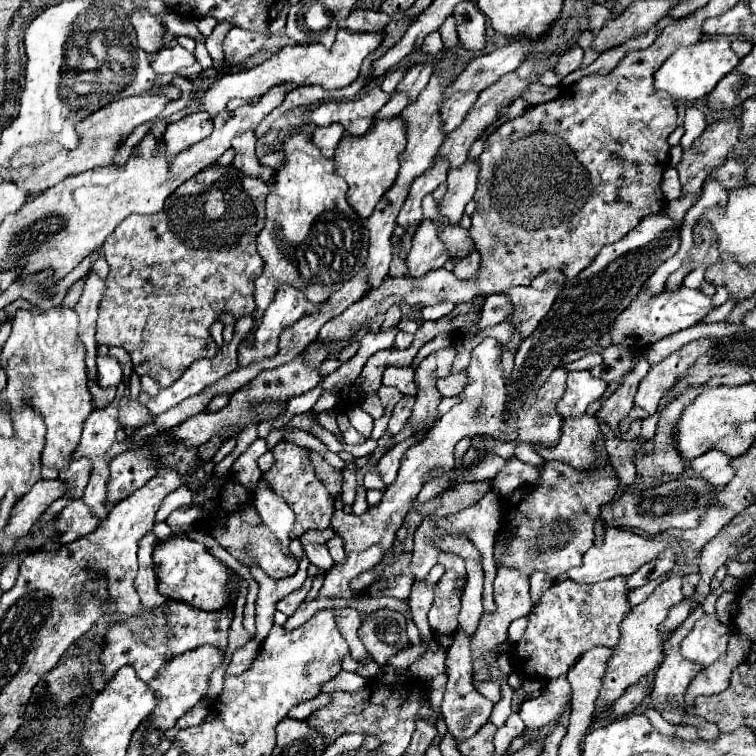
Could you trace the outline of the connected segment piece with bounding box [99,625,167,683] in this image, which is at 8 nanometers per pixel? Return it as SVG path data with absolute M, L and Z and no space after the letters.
M115 625L105 635L99 665L107 679L111 679L119 667L131 665L137 675L149 683L165 669L167 657L141 643L141 639L137 639L125 625Z

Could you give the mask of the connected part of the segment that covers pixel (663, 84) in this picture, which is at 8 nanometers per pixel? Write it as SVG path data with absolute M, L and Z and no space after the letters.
M703 37L695 45L679 47L673 55L667 57L667 61L655 73L655 87L661 91L667 91L671 97L695 101L699 97L709 95L715 89L715 85L727 73L731 73L739 63L741 63L741 57L737 57L733 53L729 39L725 39L725 37L719 37L719 39Z

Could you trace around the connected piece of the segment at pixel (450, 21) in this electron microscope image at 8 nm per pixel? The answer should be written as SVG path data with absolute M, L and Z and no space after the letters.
M449 15L449 17L445 19L445 25L439 27L439 33L441 33L441 39L443 39L445 47L457 45L459 37L457 37L457 23L455 23L455 17L453 17L453 15Z

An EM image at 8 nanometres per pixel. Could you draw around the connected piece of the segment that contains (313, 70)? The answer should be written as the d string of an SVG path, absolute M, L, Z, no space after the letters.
M339 29L337 39L331 49L325 49L321 43L311 45L287 45L267 61L239 73L221 75L199 99L199 109L205 109L215 117L227 107L235 97L253 101L255 97L265 95L273 85L295 83L295 85L321 85L325 89L339 89L353 83L359 77L361 61L371 55L383 41L383 33L351 33L349 29Z

